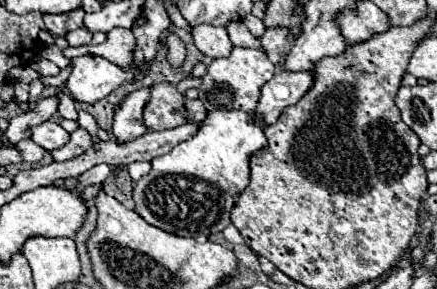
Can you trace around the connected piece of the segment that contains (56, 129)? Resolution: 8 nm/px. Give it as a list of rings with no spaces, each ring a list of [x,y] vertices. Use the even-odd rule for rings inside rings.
[[[45,121],[43,125],[39,125],[37,129],[33,129],[31,139],[37,141],[37,145],[41,145],[47,151],[59,149],[69,141],[69,131],[65,131],[59,123],[53,121]]]

